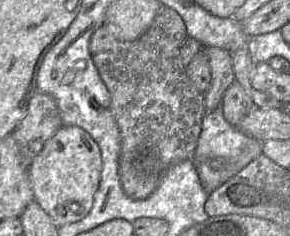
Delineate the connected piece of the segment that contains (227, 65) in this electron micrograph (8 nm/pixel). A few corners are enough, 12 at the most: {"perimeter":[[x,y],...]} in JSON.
{"perimeter":[[203,47],[211,70],[206,112],[222,103],[235,81],[231,52]]}

